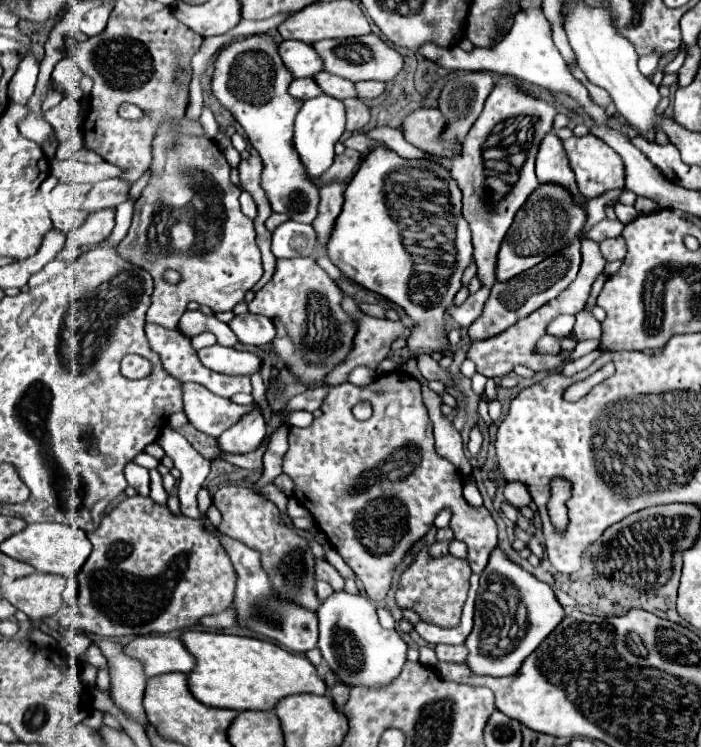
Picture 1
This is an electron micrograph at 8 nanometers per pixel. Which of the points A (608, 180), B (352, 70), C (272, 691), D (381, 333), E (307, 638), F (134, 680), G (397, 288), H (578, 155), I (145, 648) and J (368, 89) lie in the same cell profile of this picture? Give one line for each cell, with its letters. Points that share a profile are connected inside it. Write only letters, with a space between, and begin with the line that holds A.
A H
B
C
D
E
F
G
I
J

